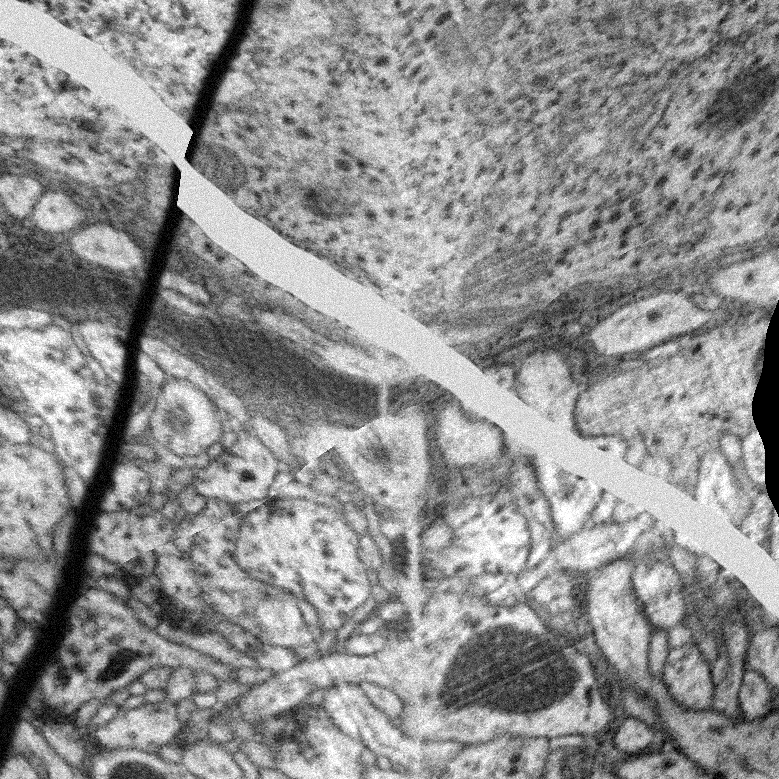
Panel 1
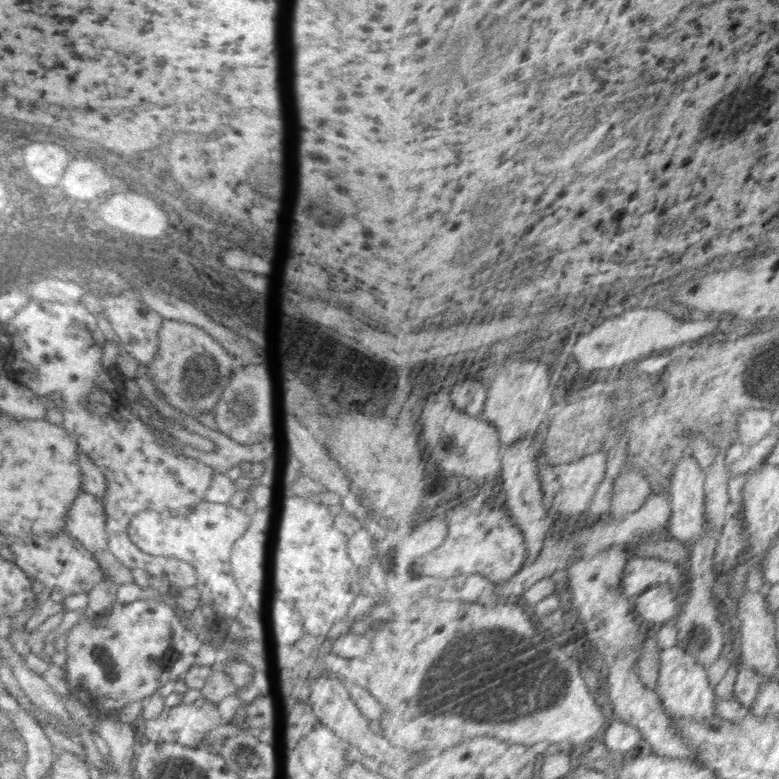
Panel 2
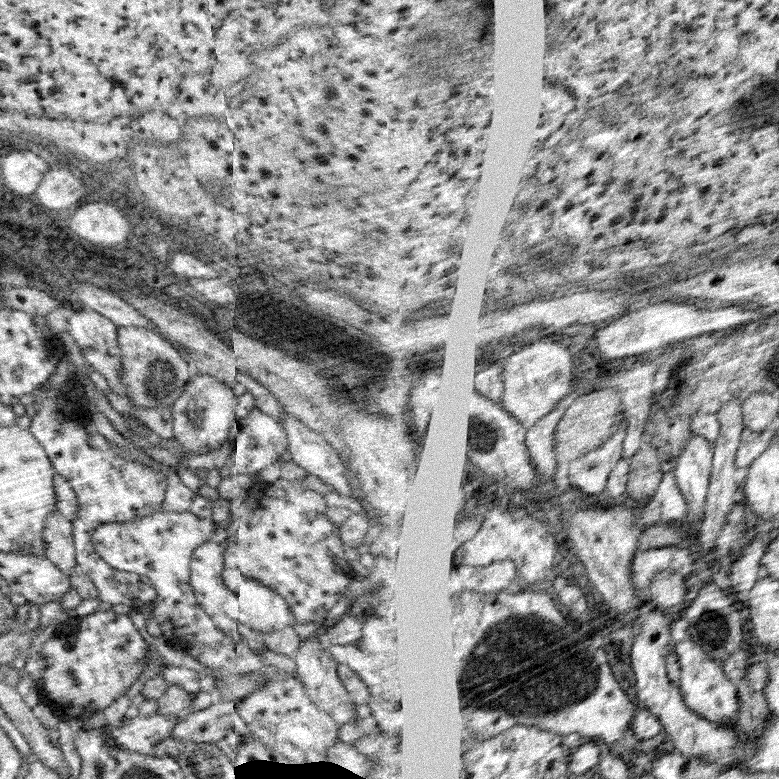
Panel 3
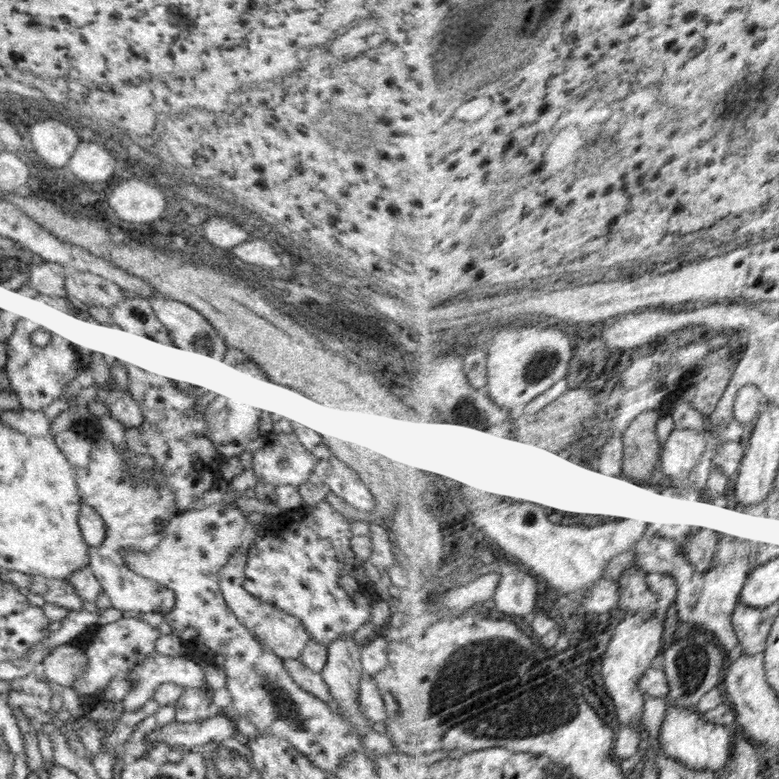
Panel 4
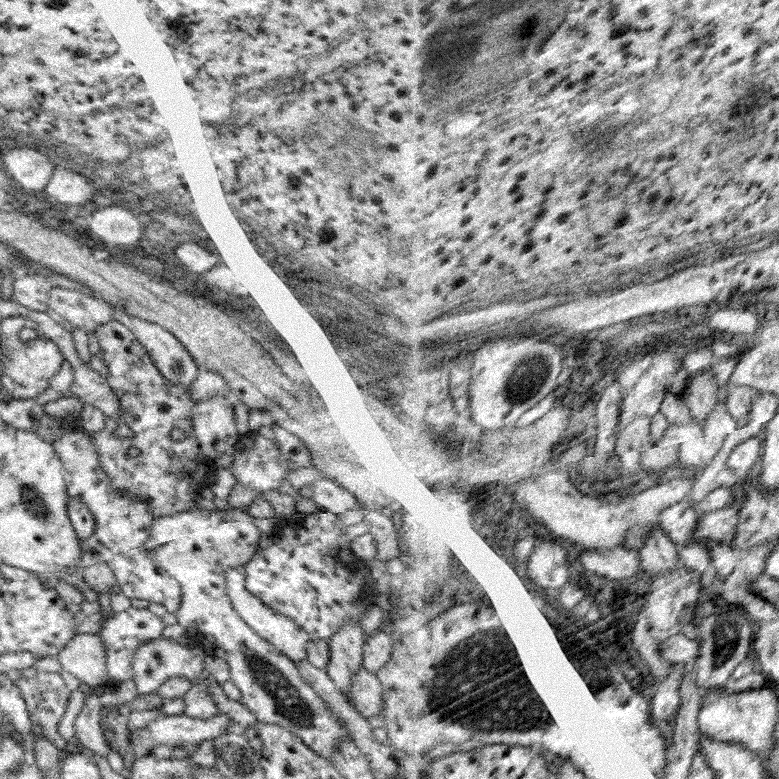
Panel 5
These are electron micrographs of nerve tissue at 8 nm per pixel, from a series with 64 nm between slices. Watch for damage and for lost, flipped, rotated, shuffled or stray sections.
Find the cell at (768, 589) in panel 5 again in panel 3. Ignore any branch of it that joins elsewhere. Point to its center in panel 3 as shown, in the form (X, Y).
(769, 604)

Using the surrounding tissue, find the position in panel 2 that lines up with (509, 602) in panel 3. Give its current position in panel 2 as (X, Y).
(474, 612)

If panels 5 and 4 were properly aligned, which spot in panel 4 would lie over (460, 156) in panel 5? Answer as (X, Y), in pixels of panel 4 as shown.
(471, 140)

